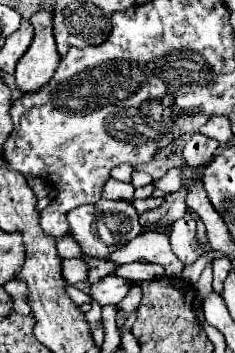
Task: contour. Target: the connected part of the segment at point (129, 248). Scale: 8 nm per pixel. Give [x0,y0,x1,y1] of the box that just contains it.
[111,233,183,277]

